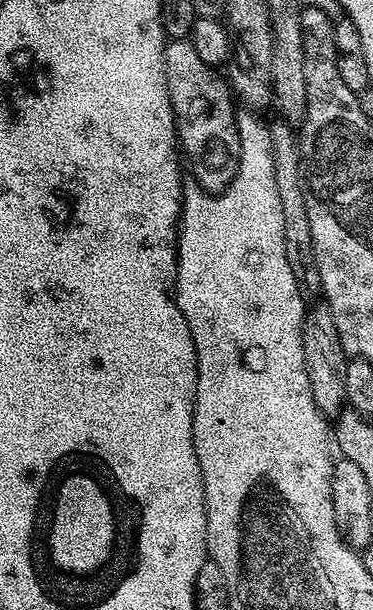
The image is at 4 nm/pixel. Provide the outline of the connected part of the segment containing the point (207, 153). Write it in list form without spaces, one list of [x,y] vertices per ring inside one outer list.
[[[189,38],[167,42],[164,73],[174,110],[174,126],[184,159],[190,162],[193,182],[211,193],[224,190],[236,177],[240,161],[240,133],[236,99],[225,78],[215,68],[204,65]]]

